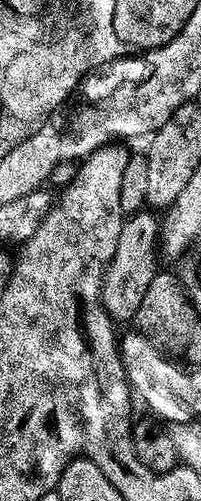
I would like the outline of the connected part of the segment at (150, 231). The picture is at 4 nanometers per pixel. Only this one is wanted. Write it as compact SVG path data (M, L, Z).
M141 210L129 215L120 225L118 246L114 246L114 254L104 265L104 277L100 286L100 305L113 322L120 320L135 321L138 310L142 306L142 298L150 287L150 282L158 275L158 237L162 227L153 213Z

